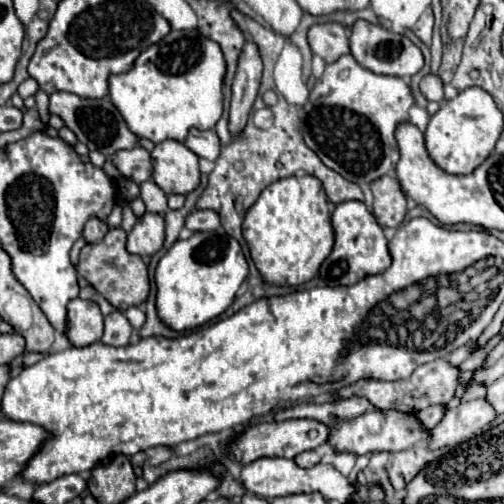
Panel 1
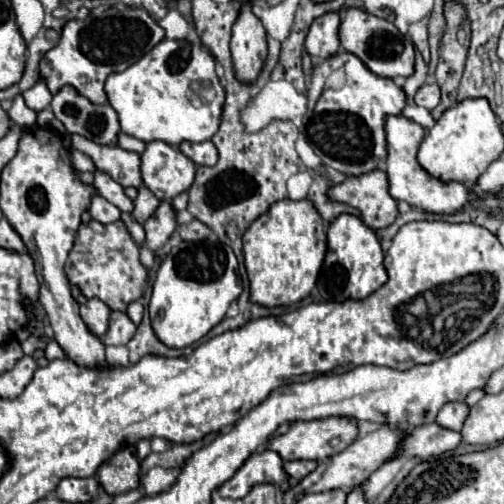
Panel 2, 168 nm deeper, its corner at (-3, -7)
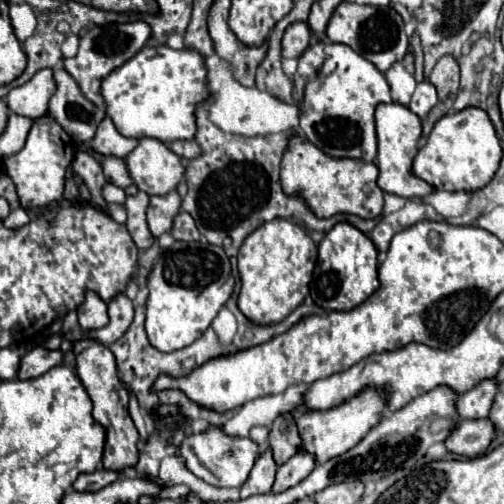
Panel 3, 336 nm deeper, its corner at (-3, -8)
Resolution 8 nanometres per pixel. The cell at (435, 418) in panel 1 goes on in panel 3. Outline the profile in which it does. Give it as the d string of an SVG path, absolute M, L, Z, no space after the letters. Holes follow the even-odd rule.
M496 378L482 380L478 386L468 390L466 394L460 396L460 418L486 418L490 414L494 396L498 392L498 382Z

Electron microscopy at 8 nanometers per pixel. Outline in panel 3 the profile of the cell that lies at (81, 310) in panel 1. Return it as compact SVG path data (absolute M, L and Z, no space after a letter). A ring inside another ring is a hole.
M92 290L84 292L84 302L78 306L78 322L82 330L96 330L108 324L108 306Z

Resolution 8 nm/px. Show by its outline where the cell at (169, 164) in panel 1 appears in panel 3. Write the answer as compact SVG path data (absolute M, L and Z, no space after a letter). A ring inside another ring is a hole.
M140 138L124 162L134 184L148 196L162 196L176 190L186 172L180 156L156 138Z

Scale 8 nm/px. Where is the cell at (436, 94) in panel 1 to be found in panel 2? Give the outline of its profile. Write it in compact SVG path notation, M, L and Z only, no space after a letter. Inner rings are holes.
M434 83L434 85L422 85L414 97L416 105L422 105L426 109L434 109L438 103L440 103L440 87Z

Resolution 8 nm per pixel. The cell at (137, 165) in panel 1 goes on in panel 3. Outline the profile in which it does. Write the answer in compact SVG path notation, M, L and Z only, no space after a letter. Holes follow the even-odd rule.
M94 154L94 156L100 160L100 164L104 164L104 176L108 182L116 184L118 188L128 188L132 184L132 178L128 176L128 168L122 158L114 158L114 156L104 158L98 154Z

